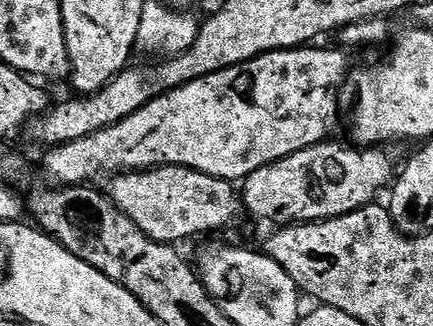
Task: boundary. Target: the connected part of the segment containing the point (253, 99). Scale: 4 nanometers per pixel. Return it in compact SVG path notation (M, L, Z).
M301 46L298 48L283 48L277 52L267 52L258 58L248 60L244 64L210 74L204 80L195 80L189 84L183 84L180 88L174 88L171 92L165 92L164 95L157 96L155 100L151 100L145 108L139 108L130 118L126 118L106 130L96 132L92 136L75 140L69 144L57 144L49 147L45 151L48 153L44 156L44 168L48 171L49 178L52 179L49 181L55 182L60 186L84 186L92 182L95 176L102 175L103 172L108 172L107 174L123 174L133 170L171 166L173 169L192 168L196 172L210 174L214 178L243 182L247 180L250 174L254 174L254 170L262 170L262 166L271 166L274 162L278 162L290 154L301 152L310 146L321 143L327 137L324 135L327 134L328 127L335 122L336 111L340 108L340 87L343 86L344 79L348 76L348 60L340 52L327 52L324 48L316 47Z

